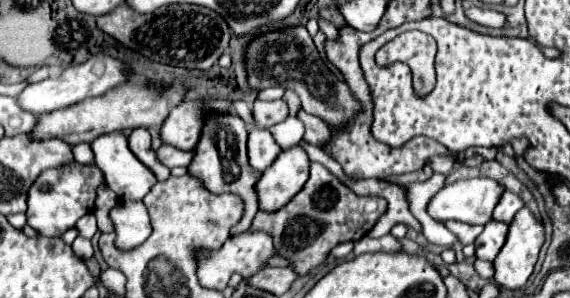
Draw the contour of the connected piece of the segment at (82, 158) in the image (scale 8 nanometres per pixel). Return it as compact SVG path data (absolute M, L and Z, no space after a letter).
M82 143L82 145L74 145L74 159L80 165L94 165L94 155L92 155L92 147L90 143Z

